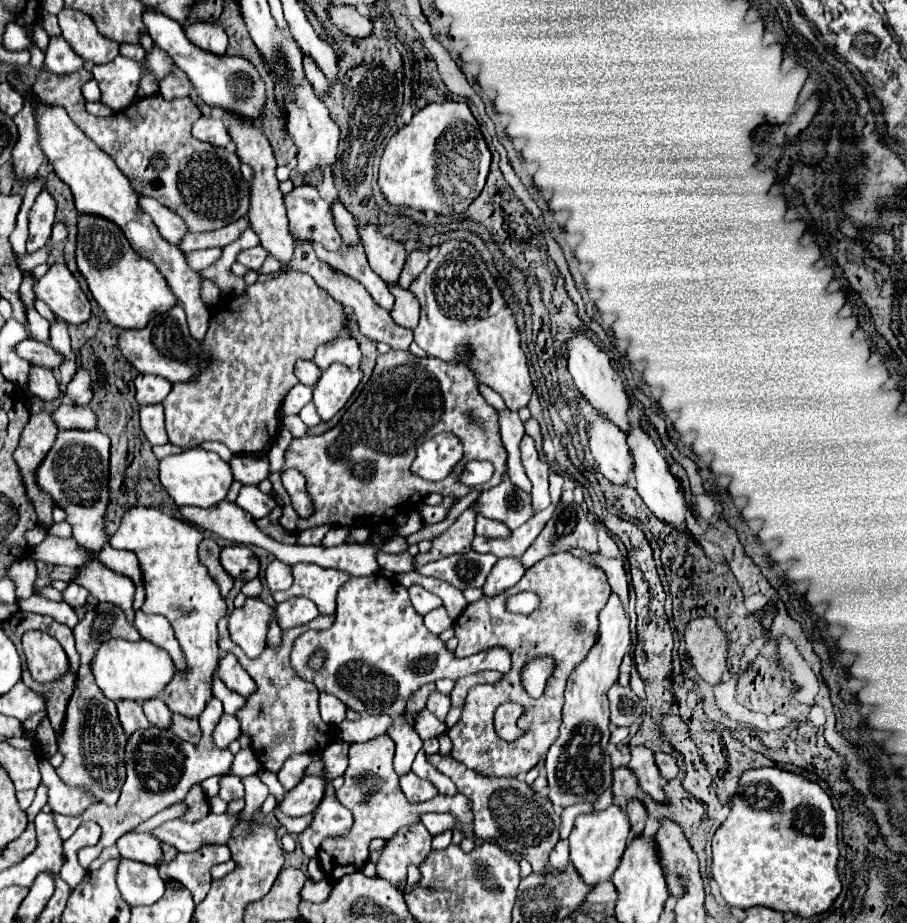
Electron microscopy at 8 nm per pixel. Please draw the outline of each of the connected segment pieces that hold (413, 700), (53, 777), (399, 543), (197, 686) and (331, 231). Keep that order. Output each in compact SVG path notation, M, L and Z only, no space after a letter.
M426 684L426 686L418 688L418 692L414 692L414 696L410 696L410 700L406 704L406 712L420 712L426 706L426 698L430 692L434 692L434 684Z
M59 751L48 760L42 758L42 784L48 786L48 804L52 812L58 812L62 816L82 816L92 804L98 804L100 800L90 796L84 788L70 788L66 786L54 768L59 767L64 756Z
M398 536L398 538L394 538L394 540L388 540L388 542L382 546L382 550L384 550L384 552L390 552L390 554L398 554L398 552L408 550L408 544L406 544L406 540L404 540L402 536Z
M150 506L130 508L126 516L122 516L122 524L116 534L110 538L112 548L130 550L138 556L142 582L146 588L146 602L142 612L166 616L182 646L190 672L176 672L172 682L164 688L162 698L174 714L182 714L186 718L198 718L206 702L212 698L210 678L218 666L216 624L222 616L226 616L226 602L206 572L206 566L198 560L200 542L200 530L186 524L186 520L172 518Z
M298 186L292 194L284 196L290 220L290 234L302 236L322 244L326 250L342 246L342 238L334 228L330 204L322 200L314 186Z

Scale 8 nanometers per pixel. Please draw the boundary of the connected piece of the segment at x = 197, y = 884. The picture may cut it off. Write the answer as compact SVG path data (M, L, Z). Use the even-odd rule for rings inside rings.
M202 846L198 852L178 852L176 858L158 868L162 880L179 880L191 894L194 902L198 904L208 893L212 878L210 868L212 864L228 862L230 850L226 846Z

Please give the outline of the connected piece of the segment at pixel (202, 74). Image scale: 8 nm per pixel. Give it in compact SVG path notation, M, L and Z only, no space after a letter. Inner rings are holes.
M148 10L148 12L144 12L142 22L144 22L150 38L154 40L154 44L158 44L162 50L166 50L168 56L174 60L174 64L188 74L190 82L194 84L194 88L198 90L200 98L206 104L218 106L222 110L234 110L240 116L246 116L246 120L258 120L258 114L264 106L264 82L262 82L258 70L248 60L244 60L240 56L214 56L210 52L196 48L186 38L182 24L164 16L162 12Z

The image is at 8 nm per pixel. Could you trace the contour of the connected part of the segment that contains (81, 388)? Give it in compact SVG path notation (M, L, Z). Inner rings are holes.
M78 368L76 374L72 376L72 380L68 382L68 394L70 394L70 398L72 398L74 404L78 404L78 406L88 406L90 400L94 398L90 372L86 372L84 368Z

